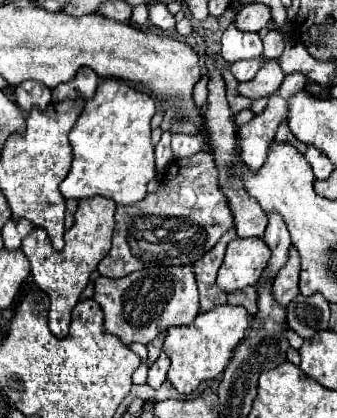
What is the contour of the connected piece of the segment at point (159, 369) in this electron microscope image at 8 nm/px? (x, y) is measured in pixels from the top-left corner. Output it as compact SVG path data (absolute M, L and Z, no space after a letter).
M162 352L160 356L158 356L158 360L150 366L150 370L148 370L148 384L152 386L152 388L160 388L162 386L162 382L166 380L166 370L168 370L168 356Z

